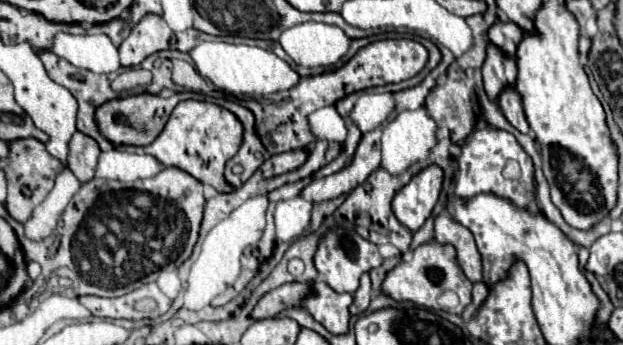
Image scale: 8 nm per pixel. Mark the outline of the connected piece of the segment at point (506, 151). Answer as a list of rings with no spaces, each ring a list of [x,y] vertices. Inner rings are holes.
[[[492,127],[476,129],[472,135],[468,135],[466,141],[462,141],[460,147],[462,147],[462,155],[456,159],[458,173],[456,173],[456,183],[454,183],[456,197],[472,199],[474,195],[480,195],[480,193],[492,193],[492,195],[508,199],[510,203],[514,203],[520,209],[530,207],[534,193],[536,193],[532,159],[526,155],[526,151],[520,147],[520,143],[510,133],[498,131]],[[512,159],[518,161],[522,167],[522,181],[514,181],[514,179],[504,177],[504,167]]]

